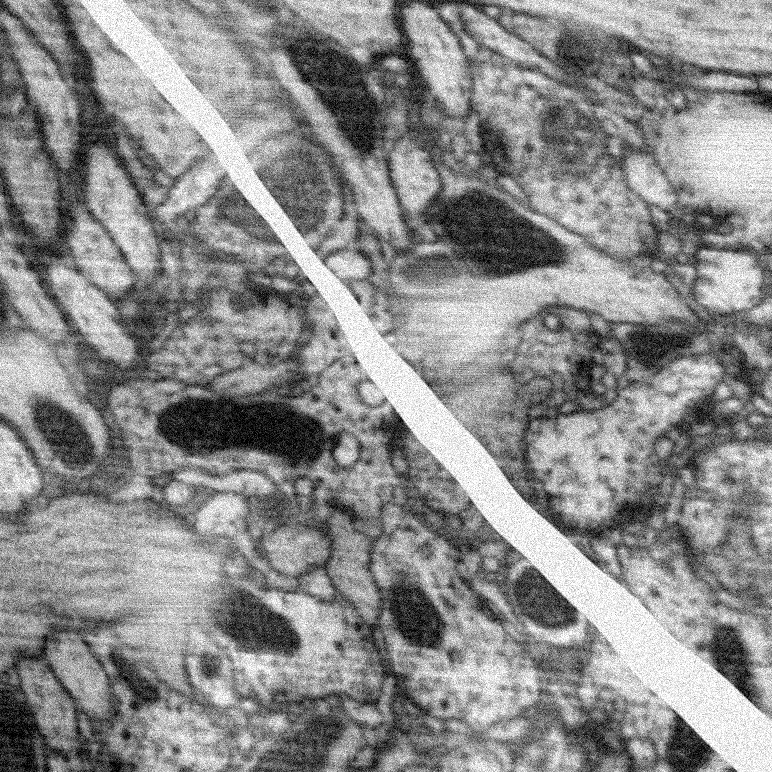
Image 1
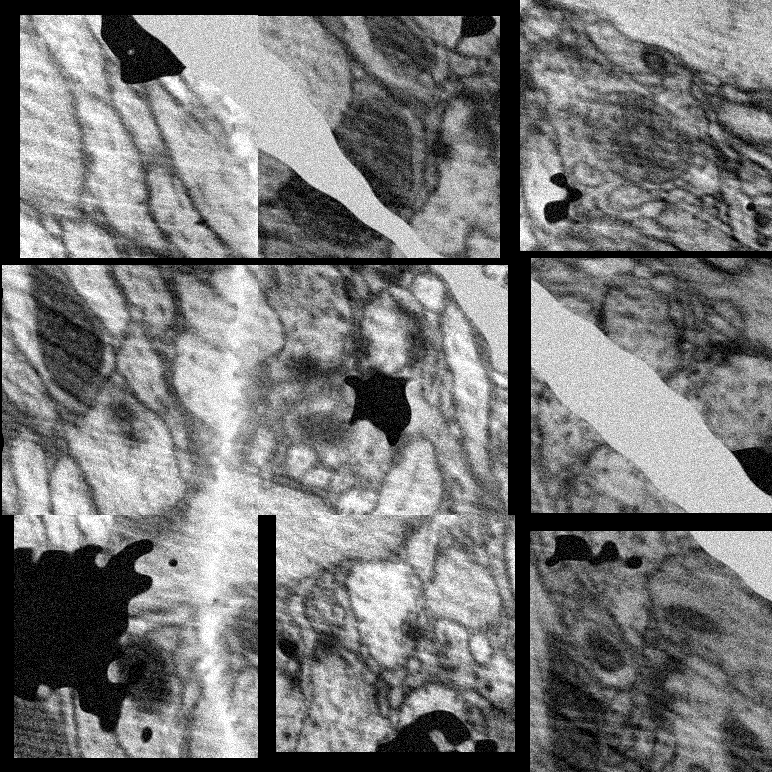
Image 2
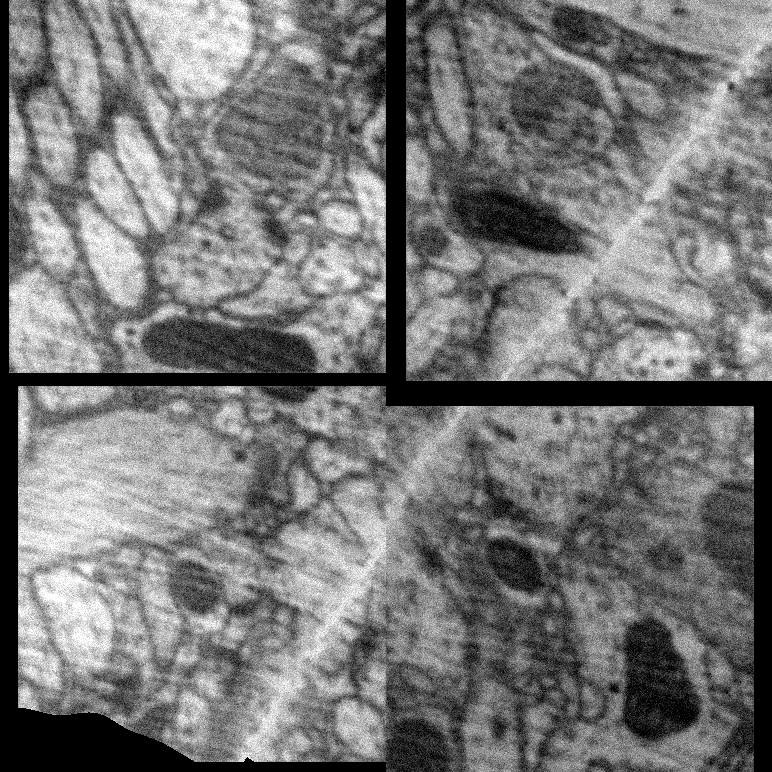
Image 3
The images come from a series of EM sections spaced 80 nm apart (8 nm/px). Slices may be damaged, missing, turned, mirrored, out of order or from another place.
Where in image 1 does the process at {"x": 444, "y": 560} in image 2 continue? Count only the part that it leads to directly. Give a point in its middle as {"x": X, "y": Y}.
{"x": 348, "y": 569}

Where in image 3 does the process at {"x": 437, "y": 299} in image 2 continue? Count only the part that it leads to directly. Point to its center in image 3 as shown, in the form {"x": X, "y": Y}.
{"x": 342, "y": 219}

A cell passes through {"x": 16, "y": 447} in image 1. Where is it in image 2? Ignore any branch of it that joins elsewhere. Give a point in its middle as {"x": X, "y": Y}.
{"x": 72, "y": 500}

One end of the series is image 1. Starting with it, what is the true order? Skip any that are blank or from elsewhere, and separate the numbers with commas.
1, 3, 2

